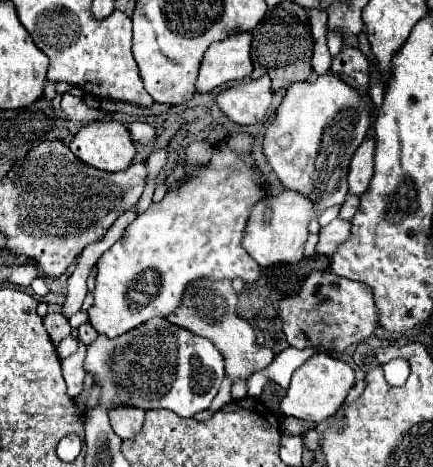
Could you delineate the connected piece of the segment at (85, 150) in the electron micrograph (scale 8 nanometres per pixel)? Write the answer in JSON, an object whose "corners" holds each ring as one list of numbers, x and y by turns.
{"corners":[[95,120,85,124,75,134,69,148,85,164,107,172,125,170,135,156,131,134,117,120]]}

